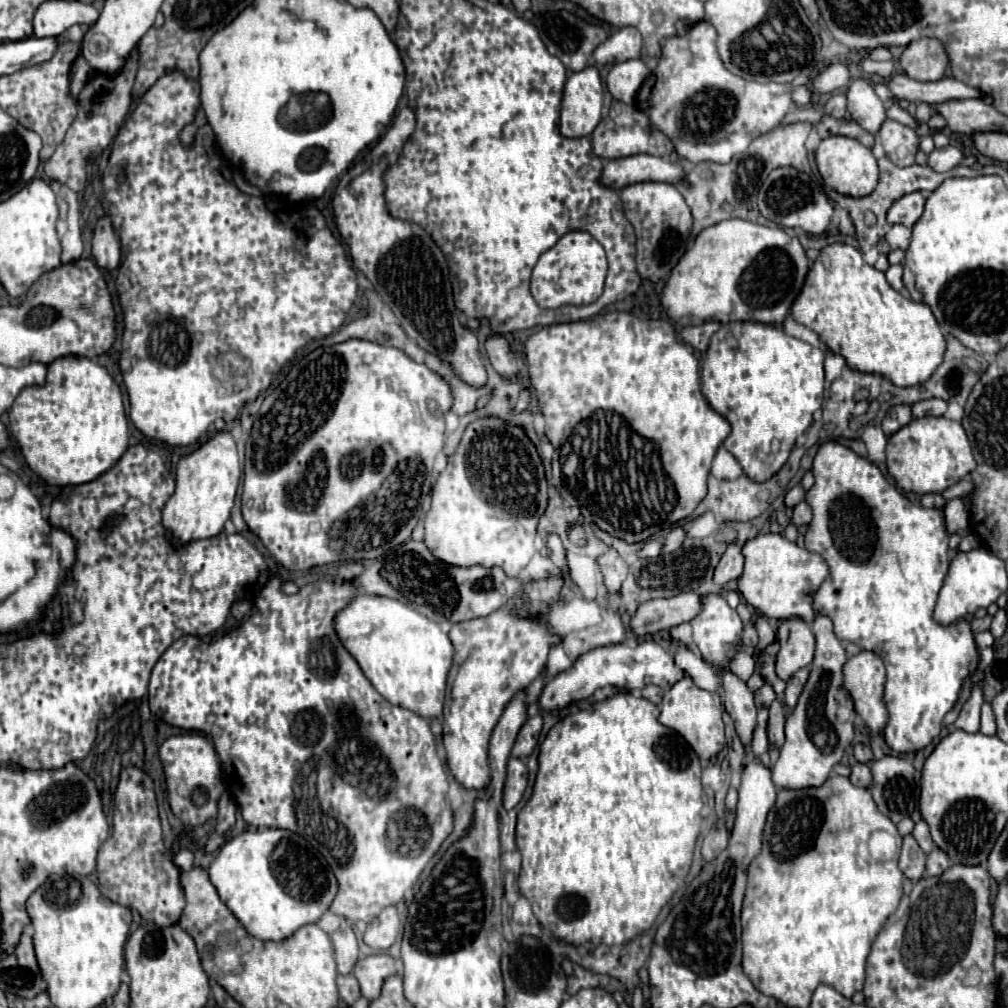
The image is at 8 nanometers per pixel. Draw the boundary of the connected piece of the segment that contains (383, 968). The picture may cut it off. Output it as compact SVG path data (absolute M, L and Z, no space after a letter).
M369 955L355 965L353 975L361 985L361 993L365 999L373 1001L381 995L381 987L387 977L395 975L395 959L389 955Z

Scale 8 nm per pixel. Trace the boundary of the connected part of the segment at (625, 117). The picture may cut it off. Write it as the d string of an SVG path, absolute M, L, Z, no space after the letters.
M635 107L621 109L615 117L603 119L591 133L591 143L593 153L601 159L619 159L637 155L639 151L647 151L649 155L659 153L645 115Z

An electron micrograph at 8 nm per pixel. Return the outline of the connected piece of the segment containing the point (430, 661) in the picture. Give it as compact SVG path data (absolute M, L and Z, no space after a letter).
M355 593L347 607L335 615L335 633L371 685L389 703L407 707L423 717L441 717L453 645L439 623L397 599Z

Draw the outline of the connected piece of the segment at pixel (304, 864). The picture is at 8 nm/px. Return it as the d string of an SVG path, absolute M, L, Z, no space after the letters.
M285 829L245 831L229 839L219 847L209 877L247 933L263 941L287 939L299 927L317 923L337 893L337 881L325 857L301 835Z

